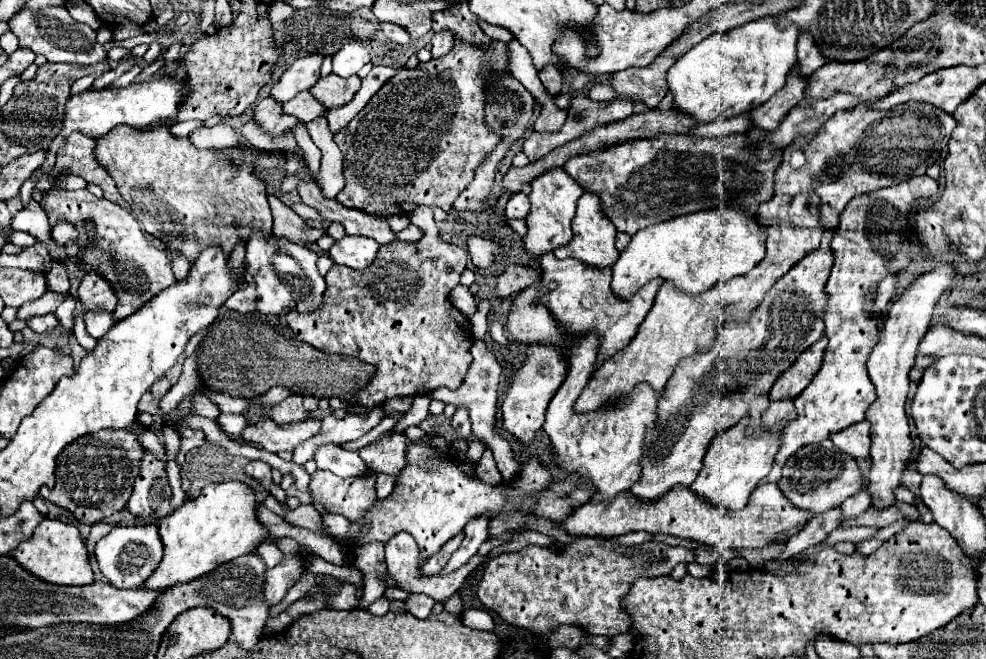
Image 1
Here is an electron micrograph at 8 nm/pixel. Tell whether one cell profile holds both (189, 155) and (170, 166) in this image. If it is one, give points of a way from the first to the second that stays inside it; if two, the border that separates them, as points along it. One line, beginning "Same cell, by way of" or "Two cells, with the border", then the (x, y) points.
Same cell, by way of (180, 148)

